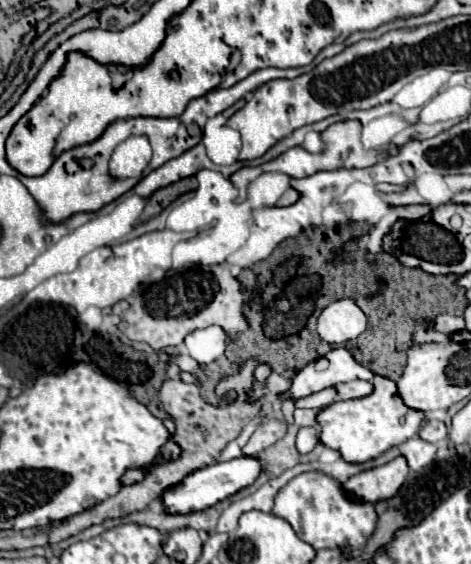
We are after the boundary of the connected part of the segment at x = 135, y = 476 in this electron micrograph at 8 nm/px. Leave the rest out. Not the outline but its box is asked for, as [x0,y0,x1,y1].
[120,468,144,486]

